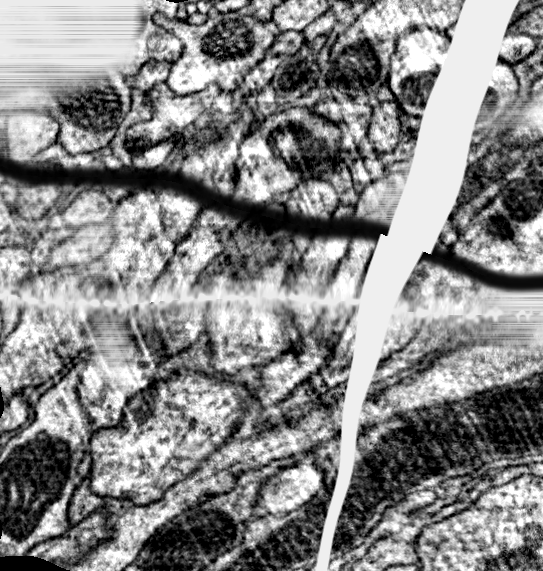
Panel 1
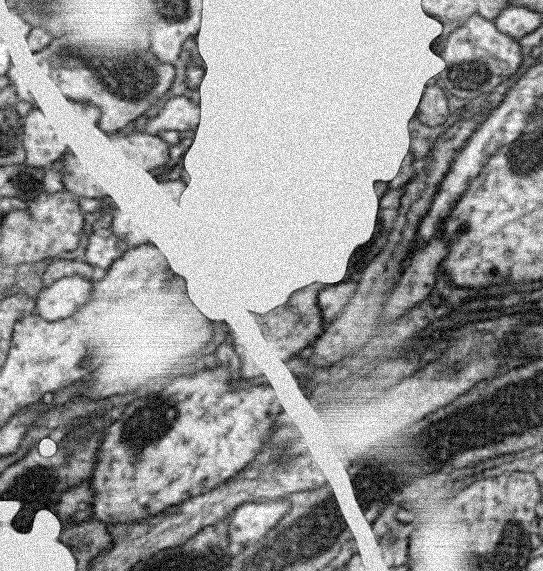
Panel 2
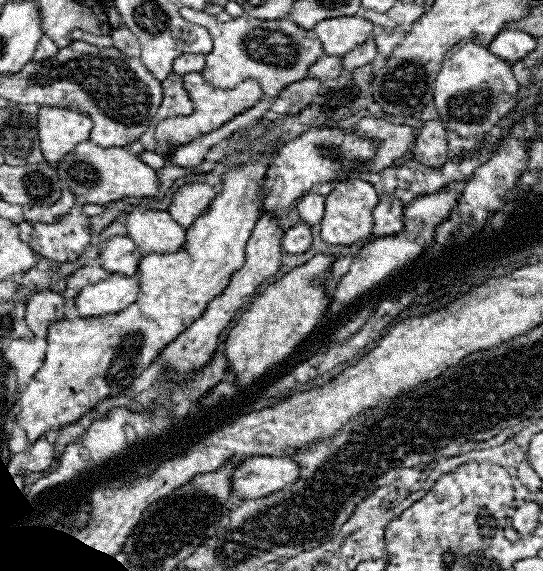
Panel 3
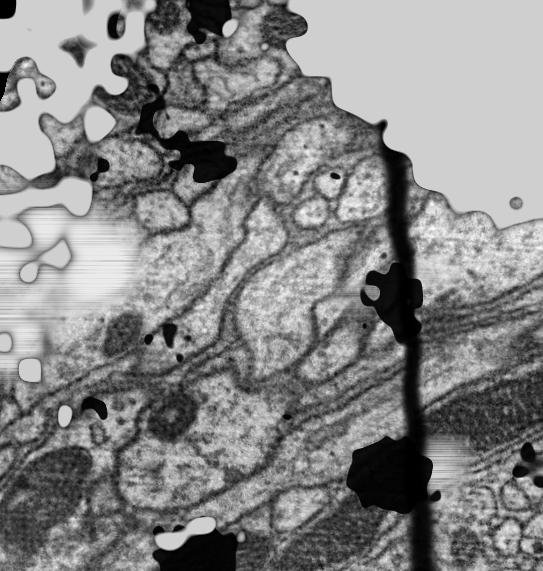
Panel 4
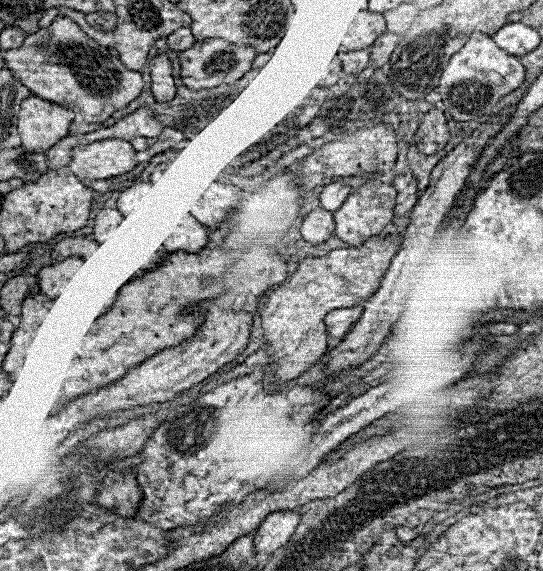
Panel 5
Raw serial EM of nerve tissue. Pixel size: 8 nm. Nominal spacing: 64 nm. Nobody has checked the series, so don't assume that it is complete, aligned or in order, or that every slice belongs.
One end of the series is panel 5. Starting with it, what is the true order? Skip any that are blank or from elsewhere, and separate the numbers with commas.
5, 2, 4, 3, 1

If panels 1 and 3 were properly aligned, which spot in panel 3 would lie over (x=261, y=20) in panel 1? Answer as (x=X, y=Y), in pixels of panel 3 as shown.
(x=299, y=35)

